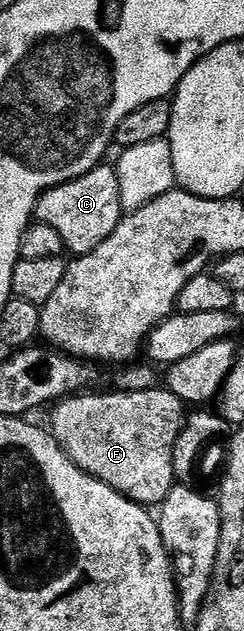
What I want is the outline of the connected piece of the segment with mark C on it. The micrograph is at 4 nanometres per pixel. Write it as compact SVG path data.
M108 164L98 165L84 176L47 190L40 196L34 215L35 221L50 224L62 236L64 249L72 256L94 252L118 228L121 217L118 176Z

